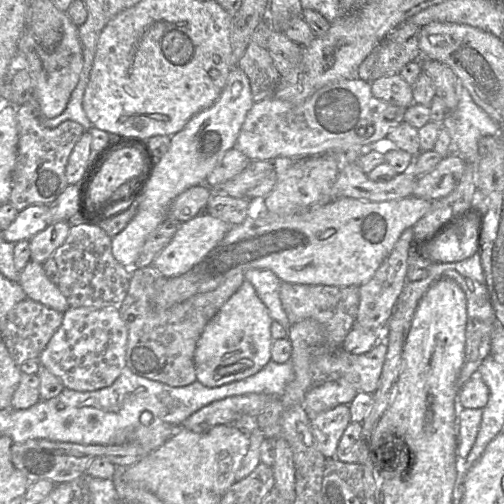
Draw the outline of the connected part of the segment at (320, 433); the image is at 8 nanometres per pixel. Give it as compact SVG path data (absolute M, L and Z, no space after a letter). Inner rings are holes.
M346 404L310 416L317 449L326 459L336 458L339 440L350 422L349 405Z

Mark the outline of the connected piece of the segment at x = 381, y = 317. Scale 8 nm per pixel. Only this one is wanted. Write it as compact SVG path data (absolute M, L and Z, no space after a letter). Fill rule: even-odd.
M413 227L407 228L395 243L392 251L385 258L374 276L359 287L359 307L355 325L373 331L381 331L388 324L401 294L408 270L408 258L414 248Z

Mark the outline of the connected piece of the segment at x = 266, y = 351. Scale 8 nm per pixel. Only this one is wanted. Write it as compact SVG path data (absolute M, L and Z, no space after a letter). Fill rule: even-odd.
M245 279L206 324L197 341L194 352L197 381L207 387L219 387L260 371L271 360L272 321L253 285Z

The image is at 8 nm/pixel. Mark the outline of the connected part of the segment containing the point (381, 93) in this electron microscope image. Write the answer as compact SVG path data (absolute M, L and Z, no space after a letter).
M400 74L383 76L371 82L373 96L385 103L408 109L413 103L413 86Z

